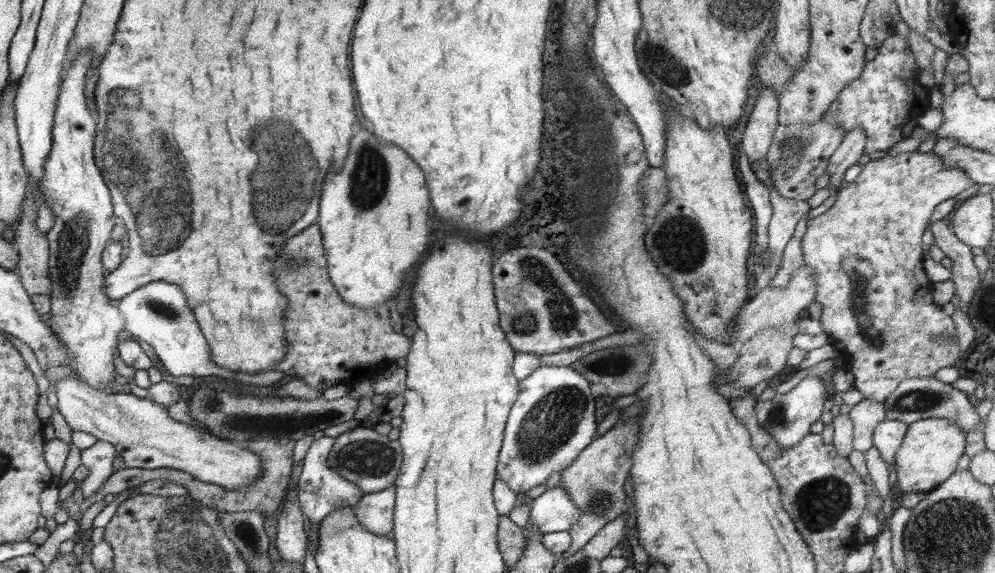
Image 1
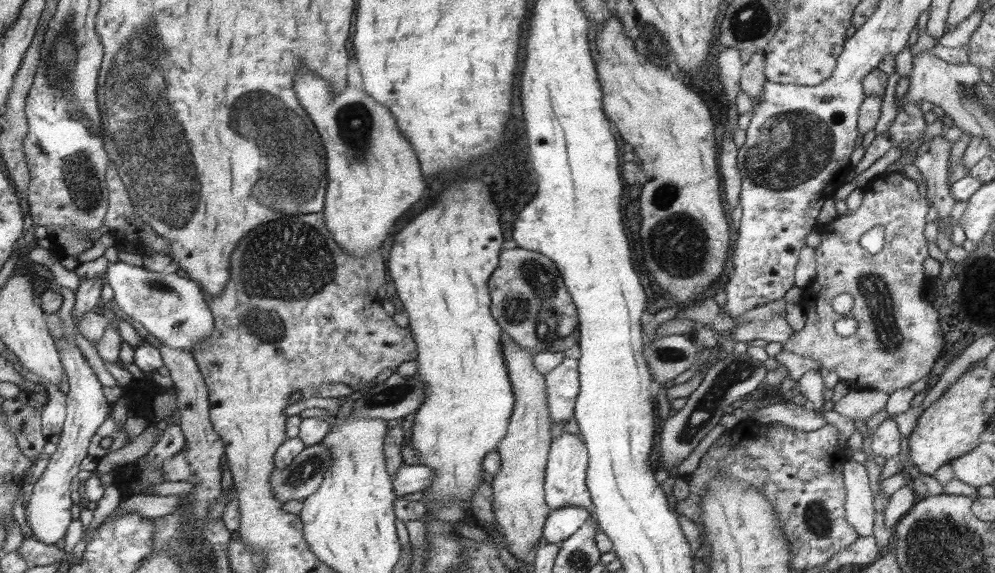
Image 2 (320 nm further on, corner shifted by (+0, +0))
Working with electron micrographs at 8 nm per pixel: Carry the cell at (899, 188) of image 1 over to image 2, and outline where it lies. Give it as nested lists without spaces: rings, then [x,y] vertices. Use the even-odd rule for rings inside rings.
[[[890,173],[879,176],[868,184],[858,209],[851,214],[836,217],[828,223],[828,228],[826,223],[822,223],[822,242],[815,248],[817,272],[798,302],[805,310],[807,319],[804,328],[794,331],[791,339],[783,343],[781,350],[789,350],[820,363],[820,370],[834,372],[839,381],[849,384],[849,388],[853,390],[878,390],[890,396],[895,391],[908,388],[926,378],[942,355],[944,346],[938,311],[932,303],[923,299],[924,286],[929,278],[924,275],[922,267],[922,262],[929,257],[928,240],[925,237],[929,206],[928,198],[918,193],[918,183],[904,173]],[[875,226],[884,227],[885,243],[878,254],[870,254],[859,245],[859,238]],[[838,294],[850,294],[854,298],[852,309],[845,314],[838,313],[831,307],[831,300]],[[842,317],[855,318],[859,322],[859,327],[852,336],[836,335],[834,323]]]

